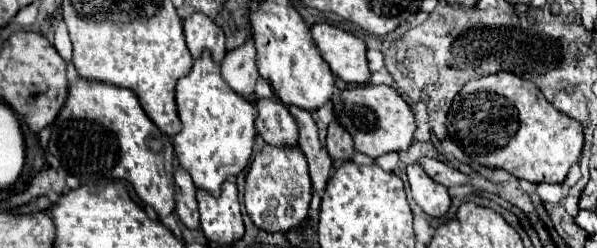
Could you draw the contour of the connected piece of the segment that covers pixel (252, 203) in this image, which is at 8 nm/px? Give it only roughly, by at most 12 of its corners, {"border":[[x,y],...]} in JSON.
{"border":[[265,144],[245,176],[245,210],[267,232],[305,222],[299,146]]}

